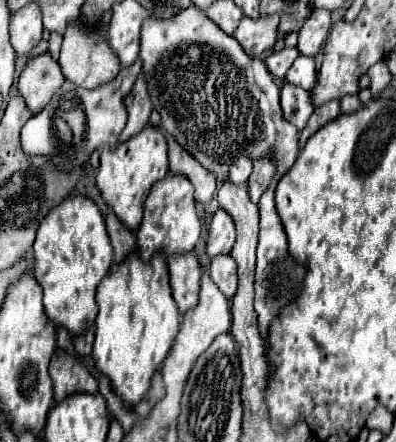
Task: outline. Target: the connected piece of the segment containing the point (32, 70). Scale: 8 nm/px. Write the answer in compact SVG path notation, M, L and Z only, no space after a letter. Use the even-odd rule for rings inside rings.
M49 52L27 60L21 76L19 76L19 94L31 110L43 110L45 104L61 90L65 82L59 64L51 58Z

